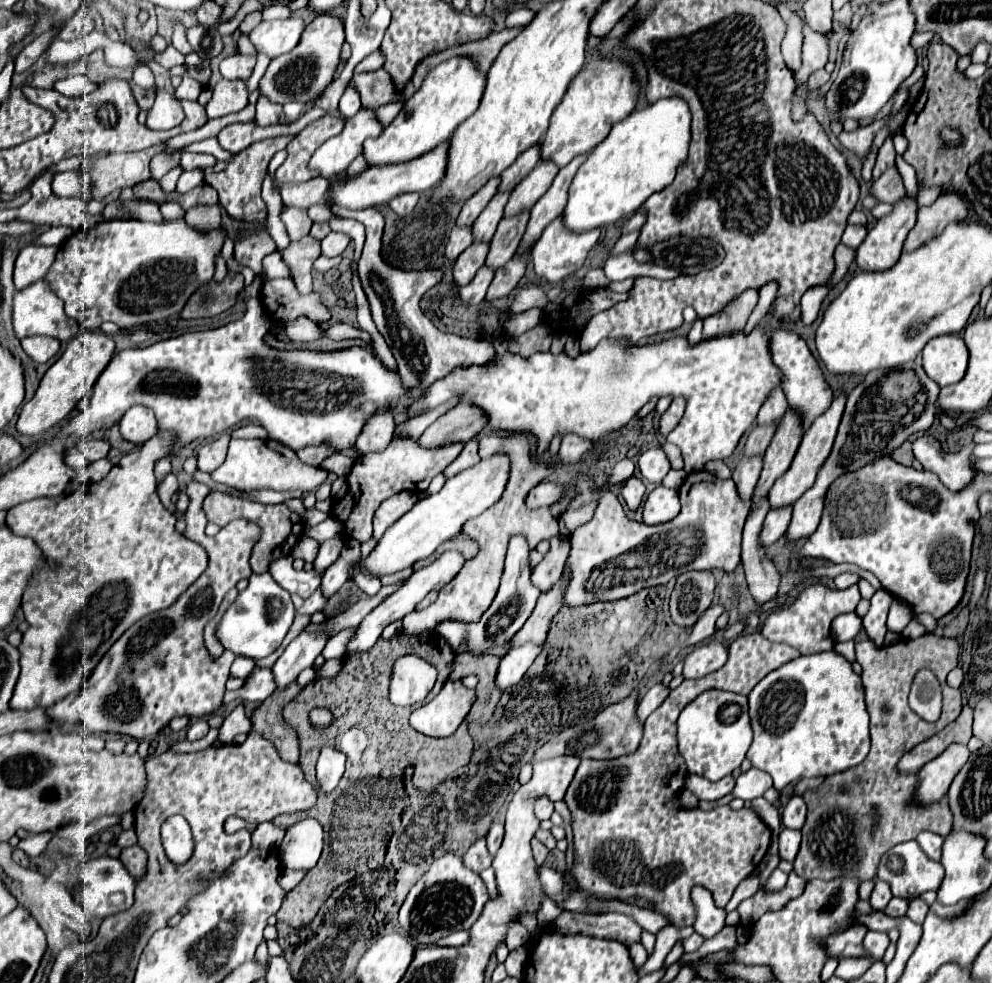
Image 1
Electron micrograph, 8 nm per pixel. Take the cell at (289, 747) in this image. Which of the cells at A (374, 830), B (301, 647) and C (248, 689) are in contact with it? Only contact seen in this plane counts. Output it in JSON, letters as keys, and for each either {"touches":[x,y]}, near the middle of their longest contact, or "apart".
{"A":{"touches":[291,726]},"B":{"touches":[285,687]},"C":{"touches":[266,698]}}

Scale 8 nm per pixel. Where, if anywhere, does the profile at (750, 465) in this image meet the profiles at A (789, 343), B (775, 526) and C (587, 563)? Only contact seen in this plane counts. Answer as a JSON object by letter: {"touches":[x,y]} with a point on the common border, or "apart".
{"A":"apart","B":"apart","C":{"touches":[737,491]}}

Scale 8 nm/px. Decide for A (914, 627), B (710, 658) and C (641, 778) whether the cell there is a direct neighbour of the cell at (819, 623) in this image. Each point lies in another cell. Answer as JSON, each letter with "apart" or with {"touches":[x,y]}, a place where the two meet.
{"A":"apart","B":"apart","C":{"touches":[779,642]}}

